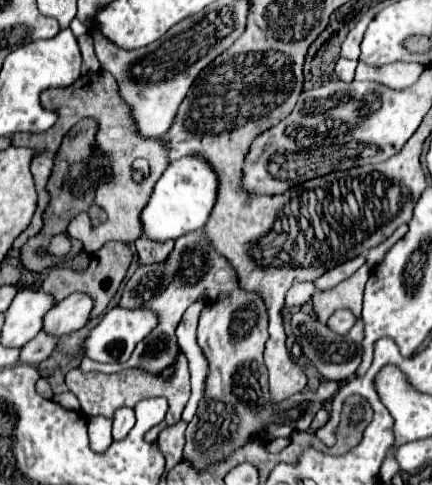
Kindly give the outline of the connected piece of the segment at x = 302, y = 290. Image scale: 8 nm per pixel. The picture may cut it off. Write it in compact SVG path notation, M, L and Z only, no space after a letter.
M304 282L304 284L292 284L292 288L286 292L286 308L292 306L302 306L306 304L312 294L314 294L314 284L312 282Z

